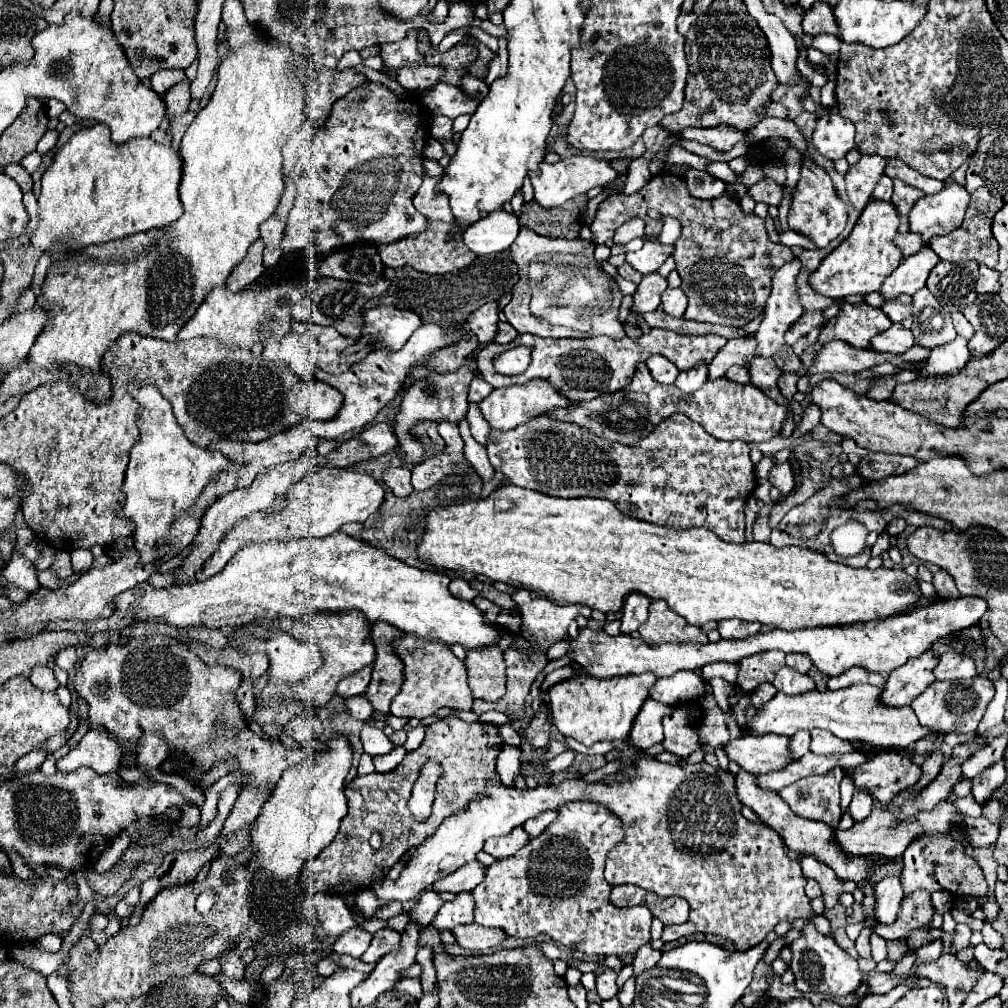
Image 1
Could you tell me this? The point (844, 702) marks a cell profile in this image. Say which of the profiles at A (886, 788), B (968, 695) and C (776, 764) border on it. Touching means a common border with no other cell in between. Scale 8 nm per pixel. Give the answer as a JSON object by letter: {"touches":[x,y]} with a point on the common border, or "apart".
{"A":{"touches":[890,749]},"B":{"touches":[919,720]},"C":{"touches":[768,732]}}

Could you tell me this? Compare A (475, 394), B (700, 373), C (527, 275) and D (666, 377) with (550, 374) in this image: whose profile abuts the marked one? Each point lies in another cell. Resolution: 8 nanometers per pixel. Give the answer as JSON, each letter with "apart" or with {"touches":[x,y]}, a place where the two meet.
{"A":{"touches":[487,382]},"B":{"touches":[694,367]},"C":{"touches":[571,337]},"D":{"touches":[666,358]}}

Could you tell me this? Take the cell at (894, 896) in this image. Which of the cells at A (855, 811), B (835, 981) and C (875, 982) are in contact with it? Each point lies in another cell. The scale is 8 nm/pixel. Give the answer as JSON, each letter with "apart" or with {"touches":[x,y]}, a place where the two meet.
{"A":"apart","B":"apart","C":"apart"}

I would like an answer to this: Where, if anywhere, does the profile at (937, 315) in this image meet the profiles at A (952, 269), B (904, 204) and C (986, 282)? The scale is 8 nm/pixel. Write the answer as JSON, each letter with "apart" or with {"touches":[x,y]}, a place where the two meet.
{"A":{"touches":[937,300]},"B":"apart","C":"apart"}

